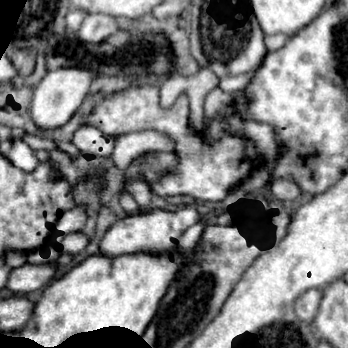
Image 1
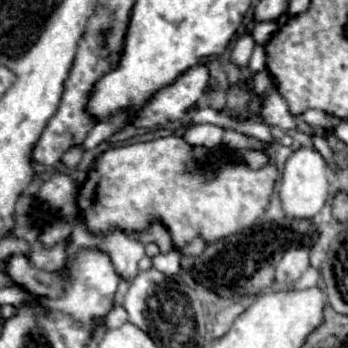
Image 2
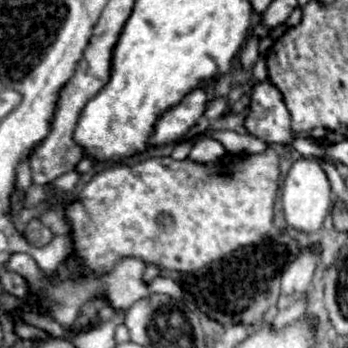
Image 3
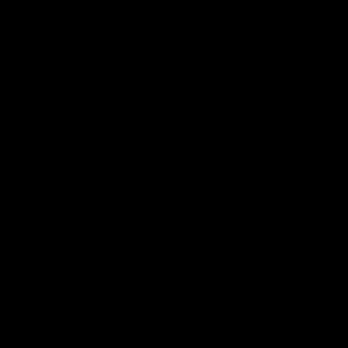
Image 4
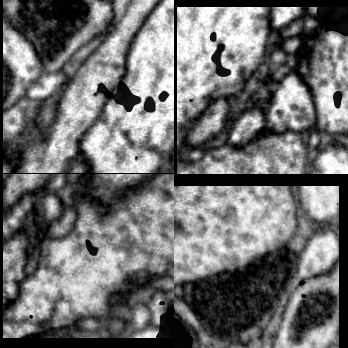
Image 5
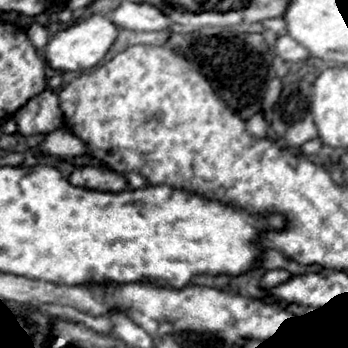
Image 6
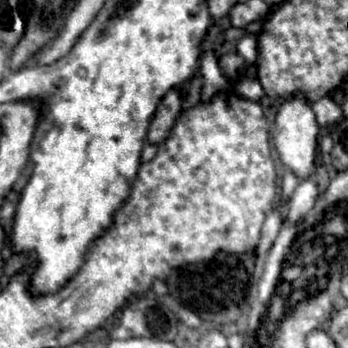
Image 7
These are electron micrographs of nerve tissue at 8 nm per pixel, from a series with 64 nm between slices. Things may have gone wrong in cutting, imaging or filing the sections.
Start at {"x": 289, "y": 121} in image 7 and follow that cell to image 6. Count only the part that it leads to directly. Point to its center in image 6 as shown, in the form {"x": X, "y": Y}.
{"x": 77, "y": 48}

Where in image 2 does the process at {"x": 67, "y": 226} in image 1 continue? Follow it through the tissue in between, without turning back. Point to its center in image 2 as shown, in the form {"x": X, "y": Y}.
{"x": 258, "y": 62}

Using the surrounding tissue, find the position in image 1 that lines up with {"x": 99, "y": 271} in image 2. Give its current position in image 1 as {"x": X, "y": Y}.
{"x": 276, "y": 90}

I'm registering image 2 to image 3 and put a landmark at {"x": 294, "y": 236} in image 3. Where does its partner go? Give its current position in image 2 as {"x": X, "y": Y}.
{"x": 294, "y": 220}

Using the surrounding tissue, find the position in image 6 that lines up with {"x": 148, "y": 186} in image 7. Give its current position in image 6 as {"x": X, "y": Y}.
{"x": 173, "y": 167}

